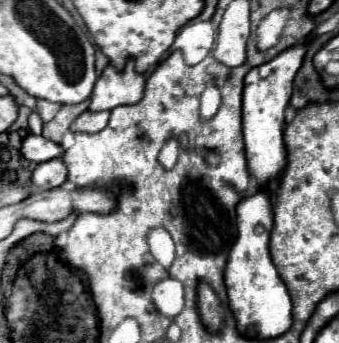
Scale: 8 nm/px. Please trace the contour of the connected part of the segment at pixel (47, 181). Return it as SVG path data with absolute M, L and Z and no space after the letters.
M50 159L46 163L40 163L34 171L32 171L32 183L40 189L40 191L50 191L56 187L62 187L68 179L68 171L62 159Z

